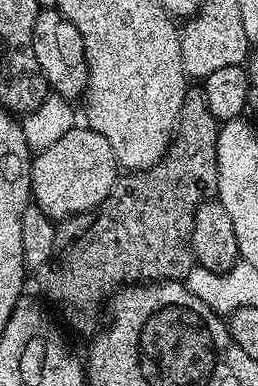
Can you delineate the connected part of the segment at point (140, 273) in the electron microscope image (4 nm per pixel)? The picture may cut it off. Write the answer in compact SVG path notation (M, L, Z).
M189 86L168 152L144 171L121 174L112 186L112 192L97 207L83 211L81 215L73 215L57 226L54 253L50 253L50 261L46 265L39 267L38 275L40 287L44 290L43 298L60 310L61 317L74 330L91 336L101 326L100 302L104 298L105 302L113 292L125 285L136 285L141 281L180 281L190 273L194 266L194 213L198 205L205 199L213 198L218 189L219 132L220 123L206 105L203 86Z

